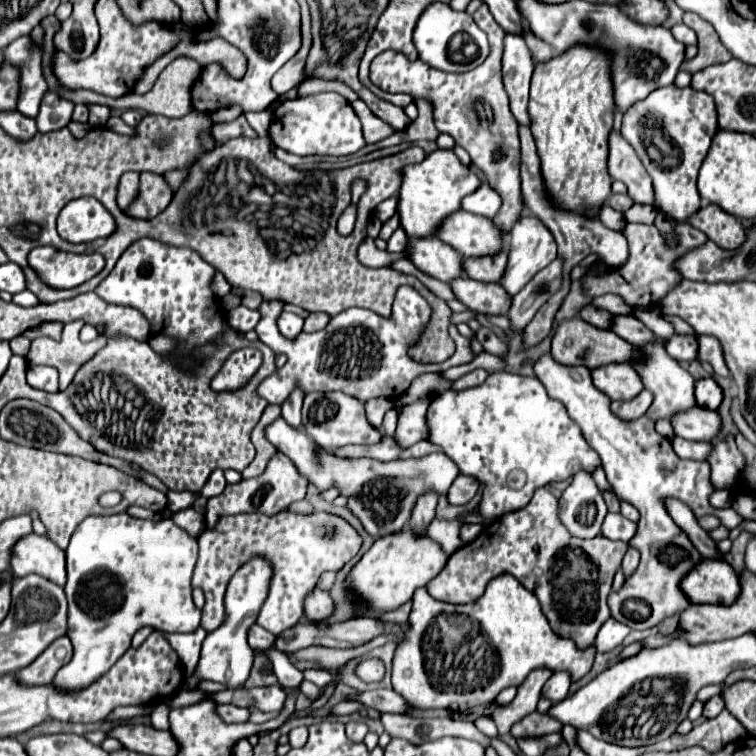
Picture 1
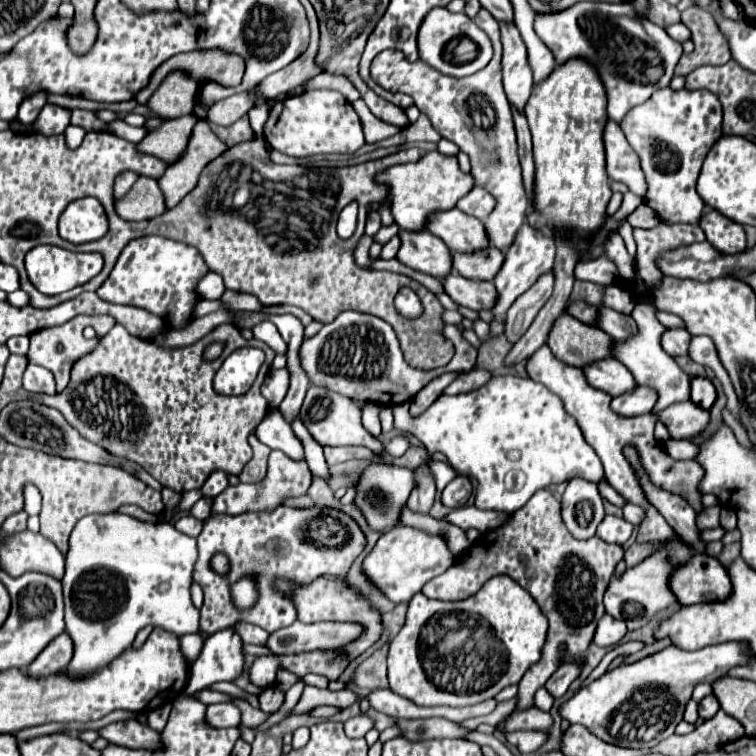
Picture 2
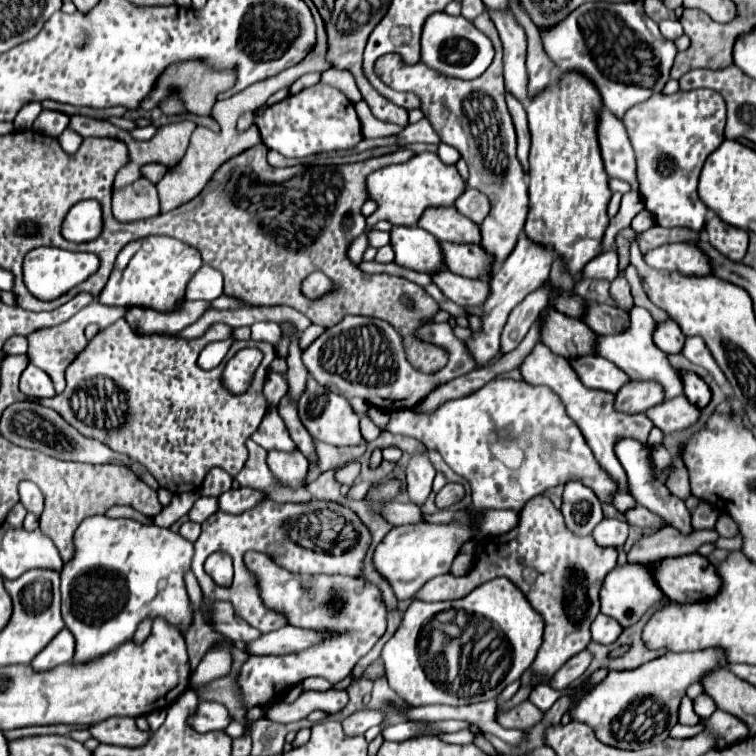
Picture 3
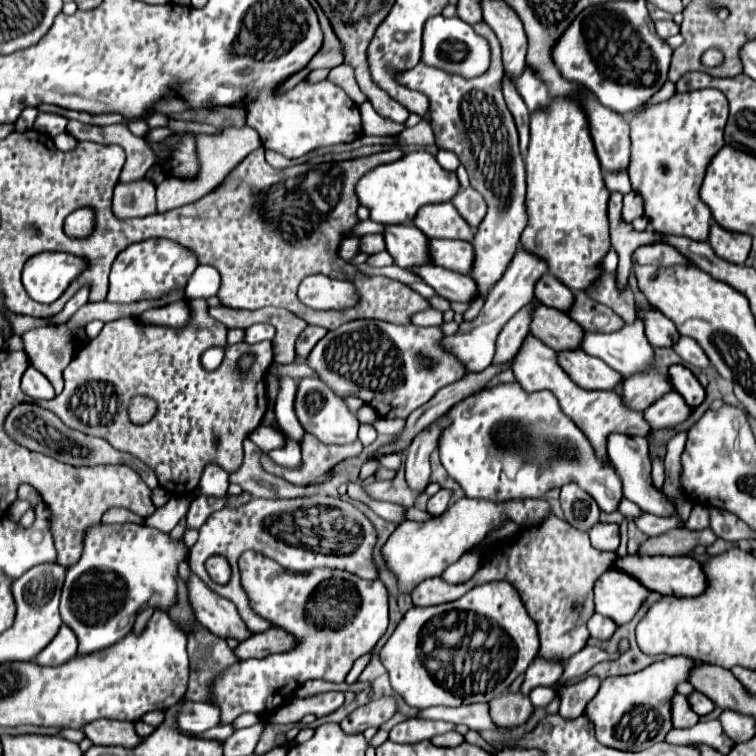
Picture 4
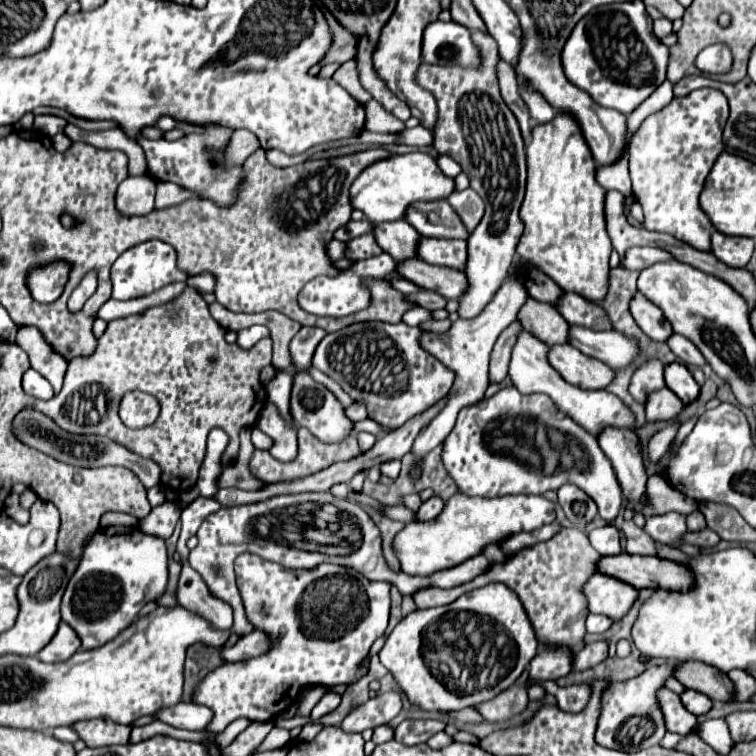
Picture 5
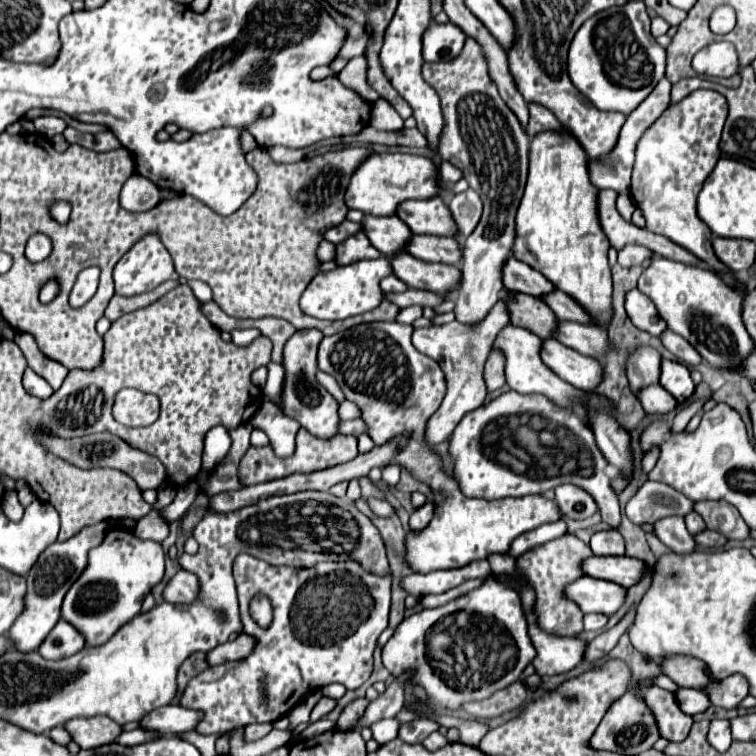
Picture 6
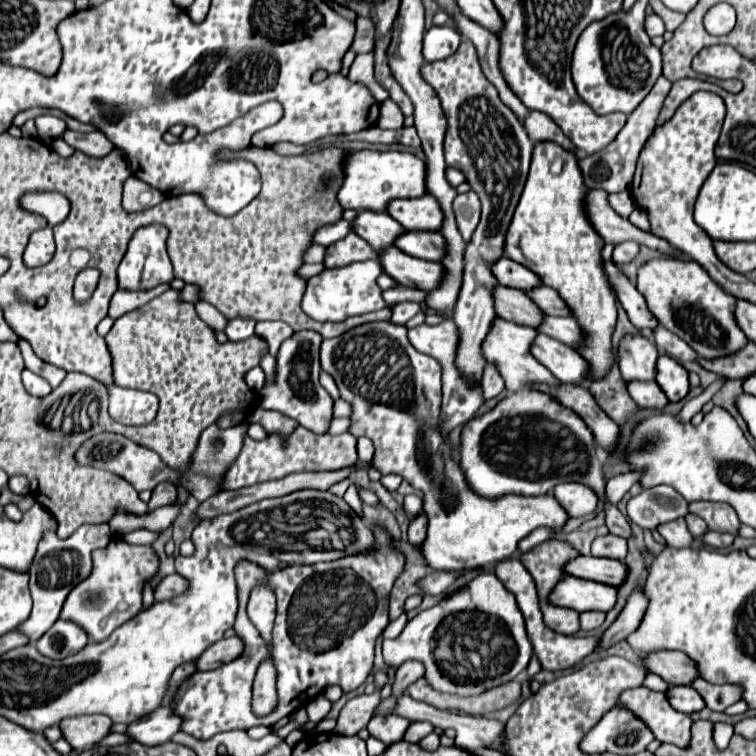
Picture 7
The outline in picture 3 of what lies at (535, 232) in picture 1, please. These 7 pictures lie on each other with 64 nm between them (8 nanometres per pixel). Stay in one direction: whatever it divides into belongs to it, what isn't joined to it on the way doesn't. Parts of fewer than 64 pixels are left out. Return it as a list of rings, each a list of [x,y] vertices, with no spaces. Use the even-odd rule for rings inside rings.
[[[524,232],[520,234],[514,250],[510,252],[506,262],[498,268],[498,272],[490,280],[490,296],[488,296],[486,304],[482,306],[482,310],[484,310],[484,314],[482,314],[482,332],[480,334],[472,334],[472,338],[466,342],[468,350],[472,352],[474,360],[478,364],[488,362],[498,352],[498,348],[500,348],[500,334],[502,334],[502,328],[506,324],[506,318],[508,318],[510,310],[518,302],[522,302],[522,298],[526,294],[530,294],[542,282],[548,280],[552,260],[554,260],[554,250],[552,248],[544,248],[542,244],[538,244],[532,238],[528,238]]]

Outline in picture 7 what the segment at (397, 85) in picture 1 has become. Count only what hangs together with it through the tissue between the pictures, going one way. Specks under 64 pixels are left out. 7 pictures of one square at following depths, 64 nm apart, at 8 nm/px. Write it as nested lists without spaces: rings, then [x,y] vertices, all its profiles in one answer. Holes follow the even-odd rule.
[[[464,38],[456,54],[450,58],[430,64],[426,62],[422,66],[422,78],[436,90],[448,120],[444,138],[446,164],[458,168],[466,176],[466,182],[482,202],[482,218],[466,244],[462,288],[452,310],[452,320],[460,330],[456,364],[464,376],[480,382],[486,364],[480,346],[486,338],[490,320],[494,318],[494,286],[498,286],[490,266],[504,256],[506,230],[510,228],[512,214],[518,206],[528,176],[534,142],[530,142],[526,128],[516,114],[498,98],[494,86],[486,82],[482,66],[478,66],[478,54],[470,40]]]

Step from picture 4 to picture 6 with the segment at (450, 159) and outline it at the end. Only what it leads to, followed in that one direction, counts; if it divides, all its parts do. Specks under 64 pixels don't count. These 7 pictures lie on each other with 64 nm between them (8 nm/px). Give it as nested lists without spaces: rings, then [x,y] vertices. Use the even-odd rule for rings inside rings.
[[[450,162],[440,164],[440,174],[442,174],[442,180],[444,180],[446,184],[454,184],[454,182],[458,182],[458,180],[462,178],[462,172],[460,172],[458,168],[450,166]]]

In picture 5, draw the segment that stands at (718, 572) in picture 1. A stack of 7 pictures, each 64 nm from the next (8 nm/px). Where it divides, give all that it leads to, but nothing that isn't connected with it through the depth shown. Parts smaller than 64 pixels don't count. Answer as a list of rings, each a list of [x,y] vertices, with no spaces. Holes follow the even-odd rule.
[[[616,554],[602,556],[598,562],[602,574],[620,578],[634,588],[652,590],[690,590],[694,588],[694,572],[690,566],[658,558],[658,556],[632,556]]]

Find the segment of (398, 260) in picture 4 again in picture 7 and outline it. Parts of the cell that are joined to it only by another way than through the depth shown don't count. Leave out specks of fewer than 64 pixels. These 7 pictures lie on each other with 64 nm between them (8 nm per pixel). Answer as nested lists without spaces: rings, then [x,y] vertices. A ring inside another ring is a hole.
[[[370,210],[360,212],[358,218],[352,222],[352,226],[354,226],[354,232],[362,236],[376,252],[386,250],[386,246],[394,246],[394,238],[398,238],[398,234],[406,230],[402,224],[394,222],[390,214],[384,214],[384,212],[374,214]]]

